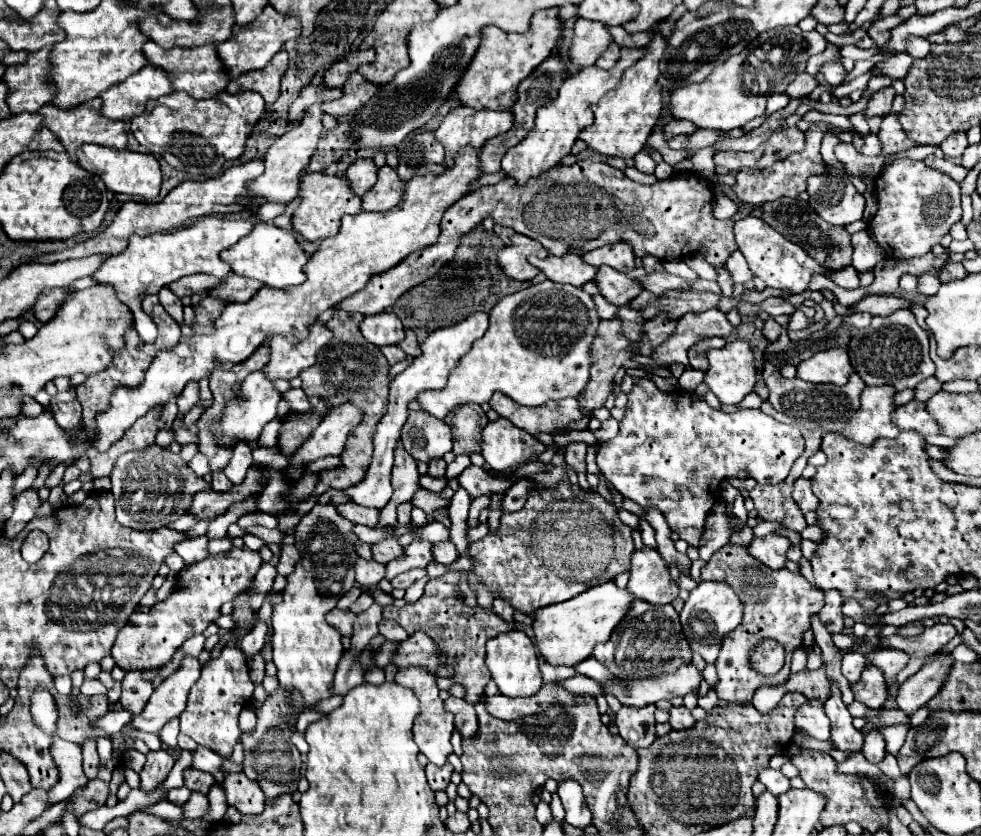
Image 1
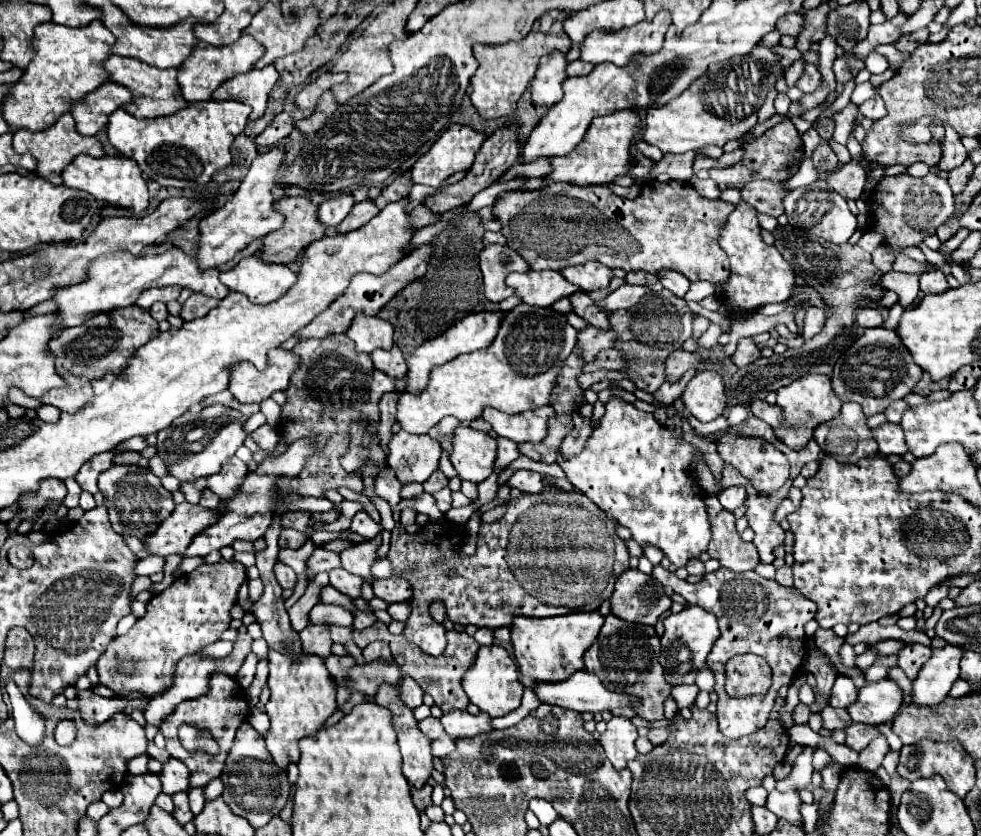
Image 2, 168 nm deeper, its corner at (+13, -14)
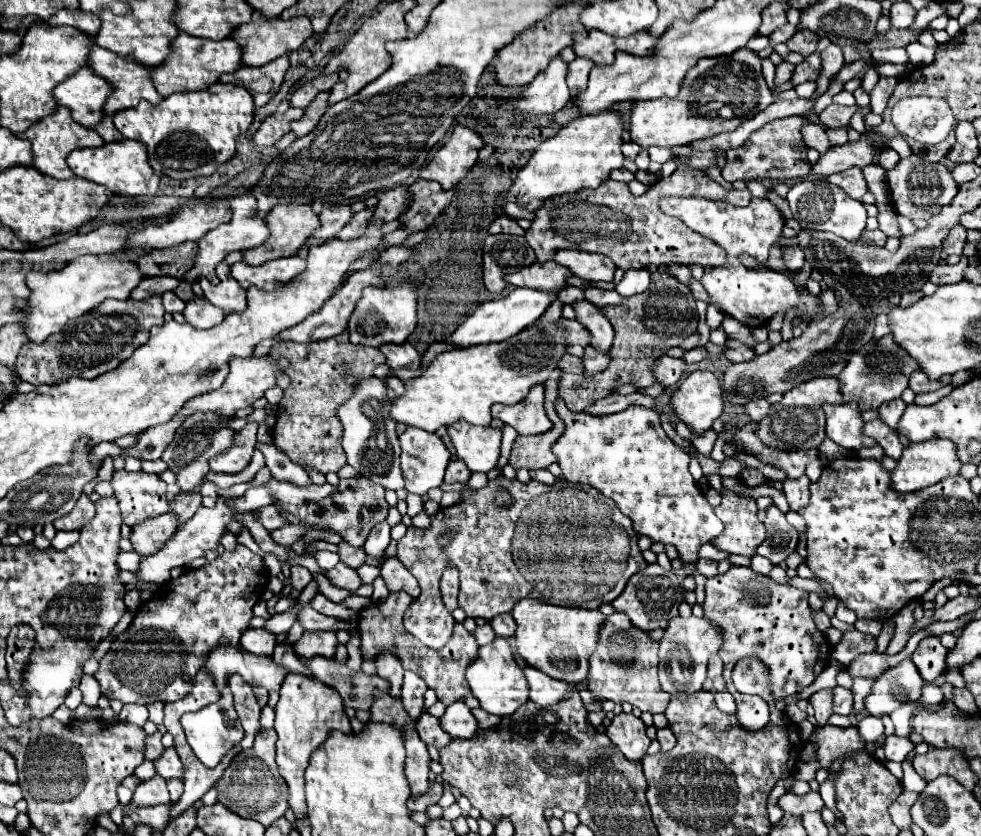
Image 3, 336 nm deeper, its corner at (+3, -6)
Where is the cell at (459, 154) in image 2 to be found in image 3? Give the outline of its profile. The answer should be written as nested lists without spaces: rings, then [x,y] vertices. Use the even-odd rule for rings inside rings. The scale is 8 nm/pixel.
[[[459,124],[455,126],[451,138],[437,150],[433,160],[421,168],[419,176],[423,180],[435,180],[449,190],[477,162],[477,152],[483,144],[483,138],[475,130]]]

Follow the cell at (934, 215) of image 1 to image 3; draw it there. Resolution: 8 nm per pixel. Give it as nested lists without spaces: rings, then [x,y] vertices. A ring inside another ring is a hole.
[[[919,156],[899,160],[899,164],[887,172],[887,184],[891,190],[893,208],[909,220],[929,220],[937,214],[937,210],[941,210],[941,206],[949,204],[957,196],[957,184],[953,182],[949,168],[921,160]]]

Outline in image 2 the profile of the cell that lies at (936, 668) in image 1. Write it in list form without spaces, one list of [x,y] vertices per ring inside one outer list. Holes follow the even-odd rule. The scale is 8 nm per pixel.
[[[947,644],[943,648],[933,648],[931,660],[923,666],[917,680],[913,682],[913,702],[919,706],[939,704],[953,682],[959,678],[959,662],[963,658],[963,646]]]

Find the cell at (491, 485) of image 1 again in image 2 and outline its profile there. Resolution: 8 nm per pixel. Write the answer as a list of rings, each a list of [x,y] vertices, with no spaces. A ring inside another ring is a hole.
[[[517,470],[517,472],[511,476],[511,480],[509,480],[509,486],[513,486],[513,488],[519,488],[521,492],[527,492],[527,494],[543,492],[543,488],[545,488],[541,474],[537,474],[537,472],[531,472],[531,470]]]

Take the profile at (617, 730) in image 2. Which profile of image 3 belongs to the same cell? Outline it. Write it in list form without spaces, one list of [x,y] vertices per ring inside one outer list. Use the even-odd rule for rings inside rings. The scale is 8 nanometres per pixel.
[[[625,712],[609,720],[605,734],[617,748],[621,748],[621,752],[629,760],[641,760],[651,742],[649,736],[645,734],[643,720],[633,714],[625,714]]]

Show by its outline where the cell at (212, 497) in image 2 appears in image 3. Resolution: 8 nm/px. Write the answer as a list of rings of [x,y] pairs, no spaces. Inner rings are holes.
[[[203,482],[201,484],[203,506],[215,506],[215,502],[217,502],[217,490],[219,490],[219,486],[213,484],[213,482]]]

